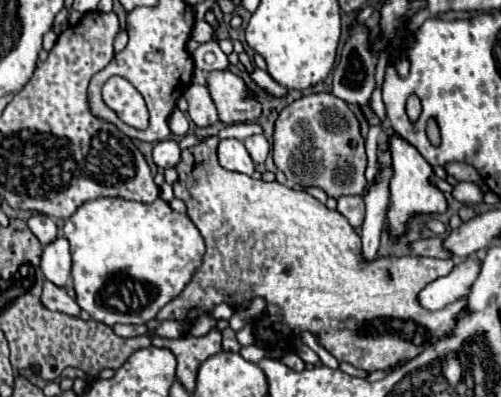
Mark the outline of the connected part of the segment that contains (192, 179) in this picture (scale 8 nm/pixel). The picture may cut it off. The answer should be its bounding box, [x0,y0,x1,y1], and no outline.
[157,136,469,372]

